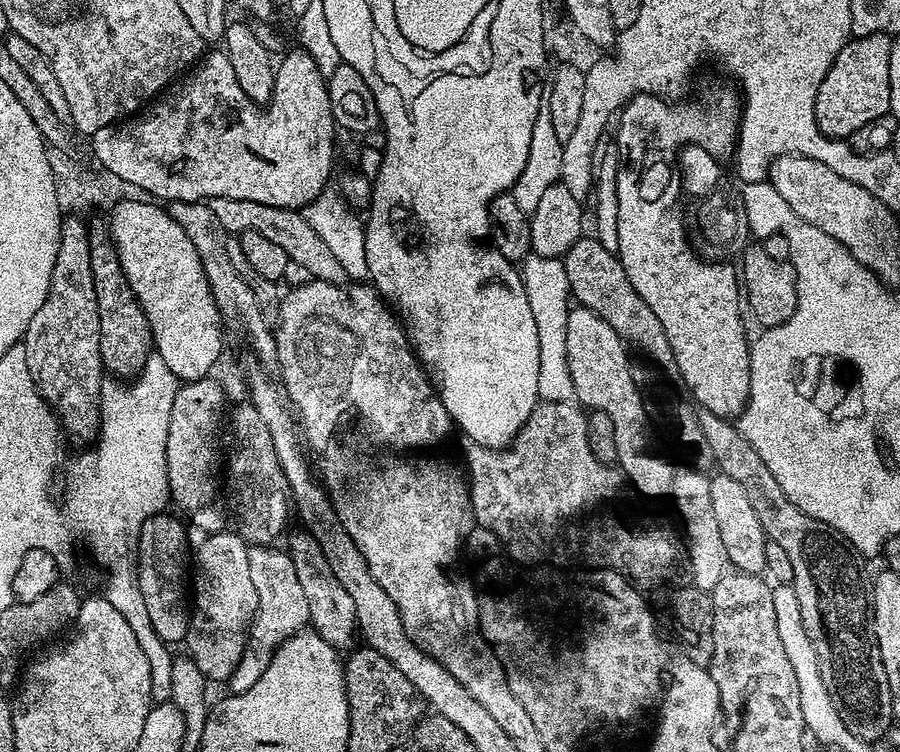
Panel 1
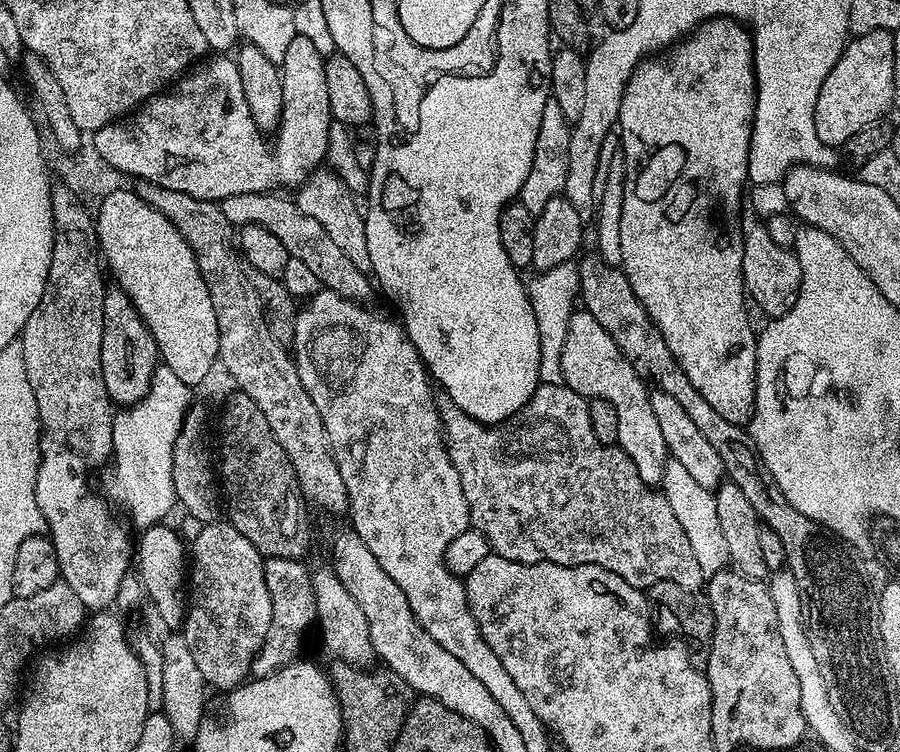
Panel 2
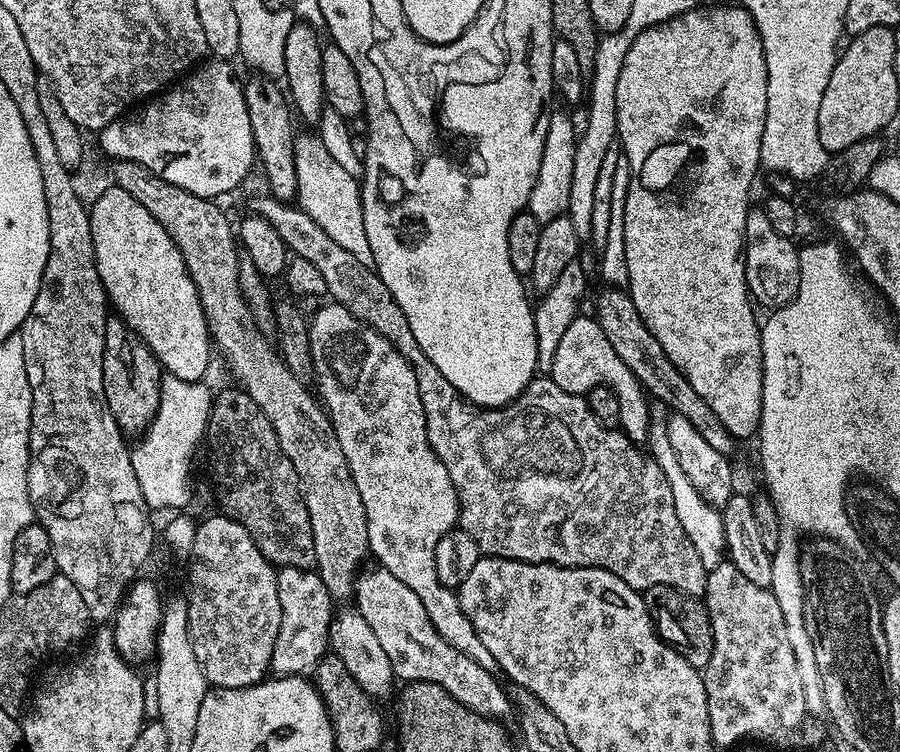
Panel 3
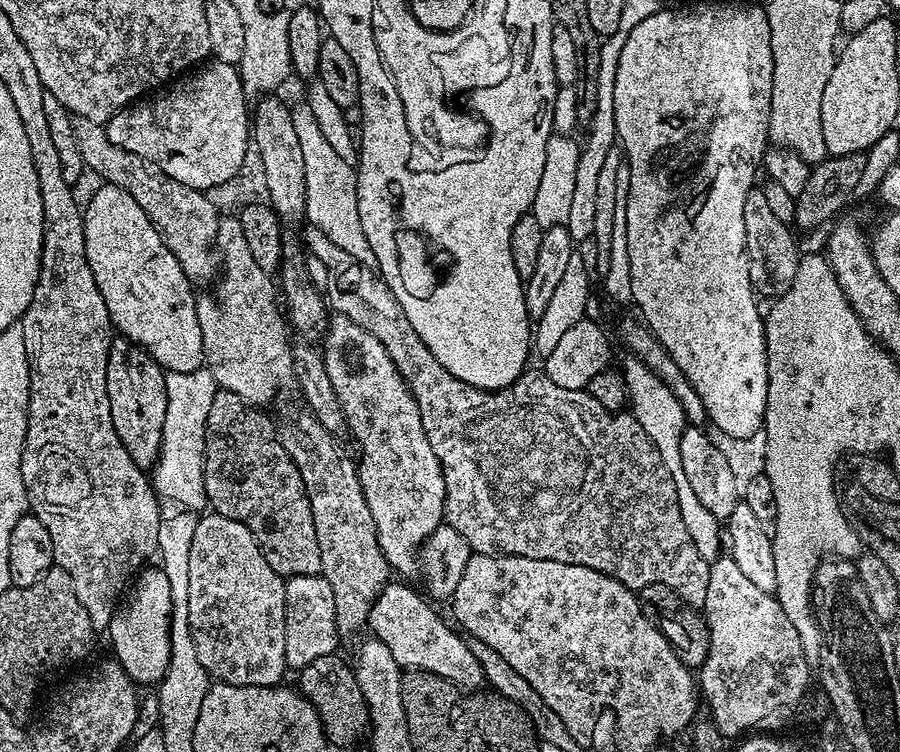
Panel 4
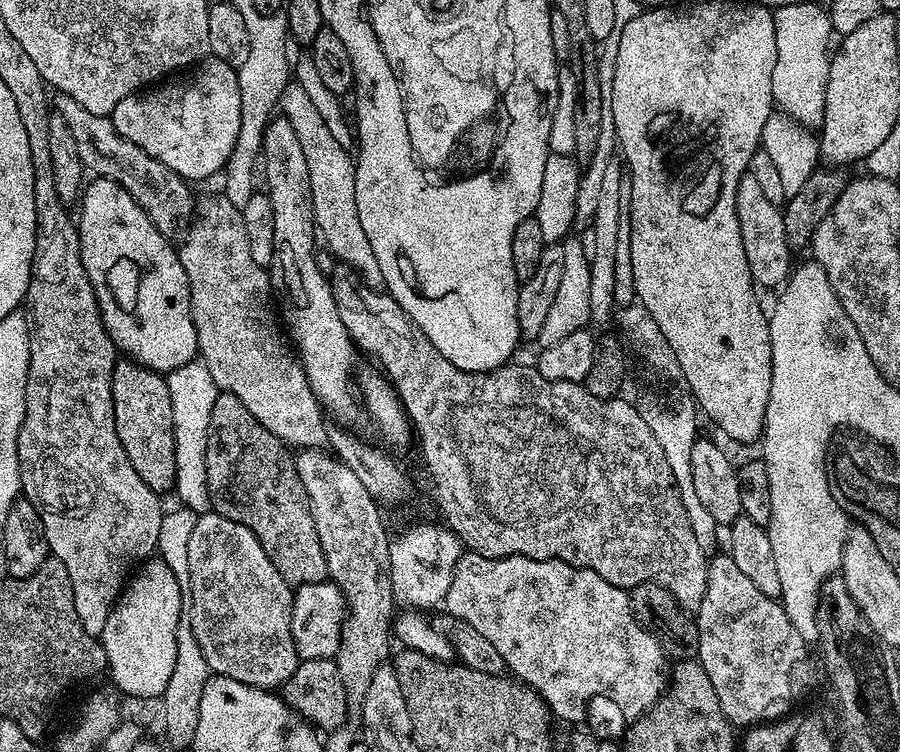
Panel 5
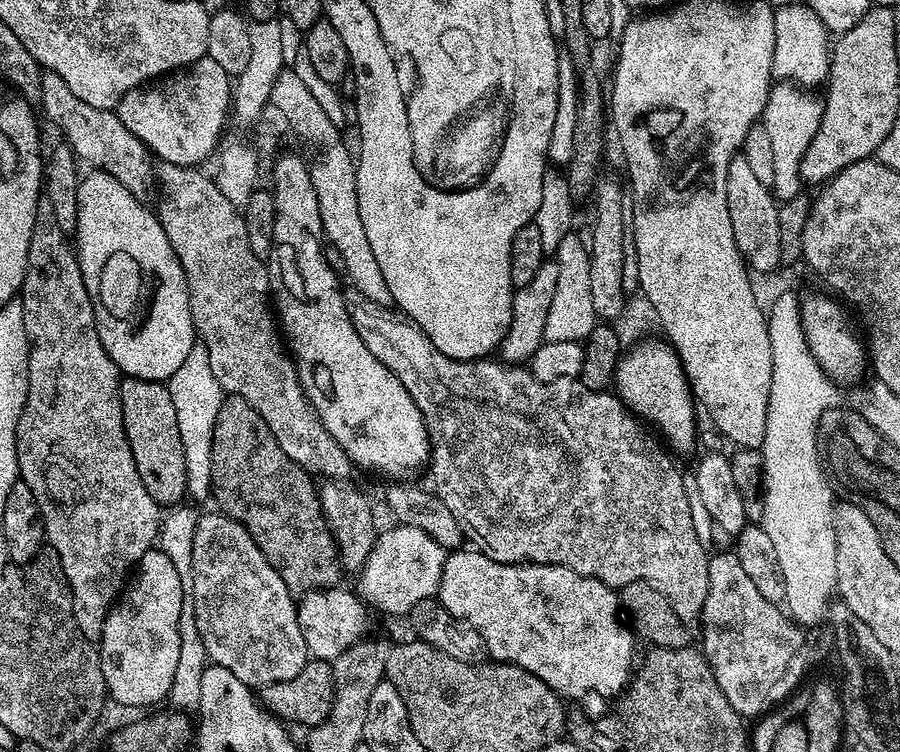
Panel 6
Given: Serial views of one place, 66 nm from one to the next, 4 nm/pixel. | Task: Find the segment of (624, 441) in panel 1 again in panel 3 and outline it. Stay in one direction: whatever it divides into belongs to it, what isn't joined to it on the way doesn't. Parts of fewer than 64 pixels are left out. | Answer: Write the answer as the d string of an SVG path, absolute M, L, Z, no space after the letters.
M577 314L574 322L570 322L566 334L562 334L562 339L558 341L558 350L554 350L550 378L555 384L562 386L562 390L575 396L584 396L591 388L599 384L614 390L614 394L618 394L621 409L625 413L632 412L632 424L625 423L623 432L636 444L643 445L648 431L652 428L652 412L648 409L649 397L638 382L638 378L630 370L630 366L626 366L626 362L618 358L614 346L610 346L600 323L591 315L584 315Z

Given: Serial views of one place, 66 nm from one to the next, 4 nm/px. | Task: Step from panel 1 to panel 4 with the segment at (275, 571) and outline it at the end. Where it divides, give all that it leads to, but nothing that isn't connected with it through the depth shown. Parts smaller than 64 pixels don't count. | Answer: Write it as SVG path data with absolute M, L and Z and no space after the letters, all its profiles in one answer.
M322 575L287 577L286 590L286 662L288 668L299 670L314 658L322 658L326 654L336 652L336 611L334 610L334 590L330 590L330 582Z

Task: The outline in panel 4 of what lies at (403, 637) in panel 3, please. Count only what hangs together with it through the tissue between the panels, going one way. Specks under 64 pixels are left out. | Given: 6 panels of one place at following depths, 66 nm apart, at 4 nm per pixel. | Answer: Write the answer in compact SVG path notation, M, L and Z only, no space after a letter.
M390 582L373 604L369 616L369 623L374 626L375 639L386 642L390 654L394 654L394 662L398 662L401 669L438 674L438 678L446 678L465 690L483 689L480 687L485 687L486 681L482 667L471 652L469 641L451 623L448 625L431 608L433 605L421 596L404 584Z

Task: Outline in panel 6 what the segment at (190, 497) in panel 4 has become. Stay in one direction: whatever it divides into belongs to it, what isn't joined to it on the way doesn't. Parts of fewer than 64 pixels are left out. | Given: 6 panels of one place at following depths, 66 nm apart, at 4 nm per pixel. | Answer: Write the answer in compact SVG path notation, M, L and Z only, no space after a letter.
M199 342L194 345L186 362L182 362L178 370L174 370L174 374L166 383L170 390L170 398L174 398L174 410L178 414L178 430L186 454L188 496L191 499L207 501L212 494L214 422L218 418L218 410L222 410L226 393L218 378L214 378L214 370L210 370L210 354L206 354L206 346Z

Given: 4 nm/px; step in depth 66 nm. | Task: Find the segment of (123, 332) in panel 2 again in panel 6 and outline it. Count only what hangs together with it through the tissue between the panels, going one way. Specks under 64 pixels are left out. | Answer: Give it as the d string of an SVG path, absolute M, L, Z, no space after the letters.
M124 376L120 381L120 401L122 402L126 438L130 442L130 450L134 454L134 466L138 466L138 478L142 478L142 486L146 486L146 491L150 493L150 498L154 498L156 504L161 506L179 505L183 501L180 499L185 499L188 496L186 454L178 430L178 414L174 410L174 398L170 398L167 383Z

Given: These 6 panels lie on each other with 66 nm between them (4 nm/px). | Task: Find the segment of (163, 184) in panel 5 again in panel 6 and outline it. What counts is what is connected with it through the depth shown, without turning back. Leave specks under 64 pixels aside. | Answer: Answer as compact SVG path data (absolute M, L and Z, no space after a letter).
M45 71L40 81L42 90L39 107L44 107L49 122L64 135L61 137L74 150L77 161L84 163L85 160L89 169L118 178L118 182L122 182L126 190L143 197L144 191L154 184L154 160L144 143L134 138L134 134L126 130L126 126L122 126L113 109L90 106L90 102L82 102L82 98L78 98L78 94L74 94L74 90L70 90L70 86L66 86L66 82L58 78L58 74Z

